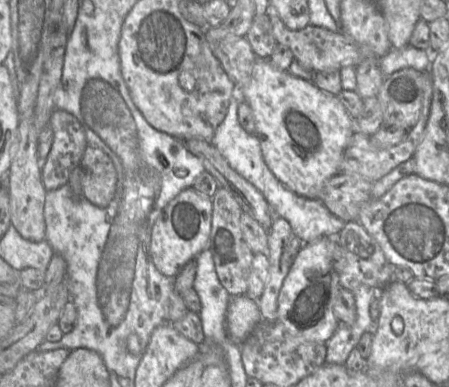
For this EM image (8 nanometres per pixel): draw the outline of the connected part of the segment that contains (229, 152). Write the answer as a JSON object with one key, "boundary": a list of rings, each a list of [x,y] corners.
{"boundary":[[[231,97],[227,114],[217,127],[210,143],[221,153],[234,171],[262,194],[275,217],[282,217],[290,223],[293,234],[304,243],[323,237],[337,236],[346,222],[333,215],[319,199],[308,199],[289,190],[270,171],[263,160],[258,137],[247,133],[238,121],[237,111],[240,103],[237,97]]]}

